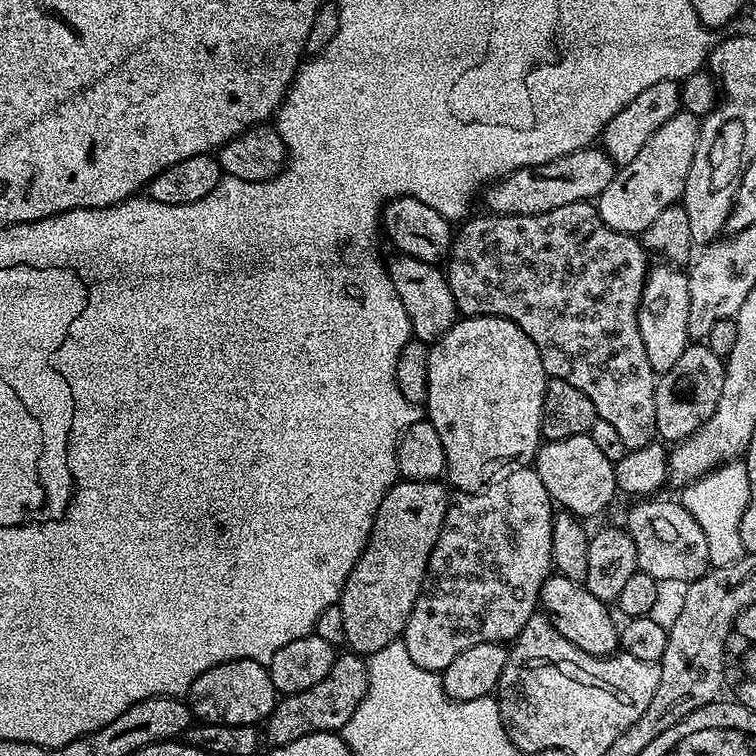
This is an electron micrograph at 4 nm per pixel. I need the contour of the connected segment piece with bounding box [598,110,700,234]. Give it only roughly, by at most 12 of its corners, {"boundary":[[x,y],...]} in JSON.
{"boundary":[[681,110],[619,165],[602,222],[643,234],[683,197],[700,120]]}

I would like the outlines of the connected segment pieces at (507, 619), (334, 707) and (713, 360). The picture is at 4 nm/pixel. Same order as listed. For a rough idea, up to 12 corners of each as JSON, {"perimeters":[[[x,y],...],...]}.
{"perimeters":[[[535,467],[457,491],[402,647],[515,640],[553,575]],[[360,654],[322,682],[281,695],[262,732],[272,746],[339,733],[368,689]],[[707,343],[656,381],[664,442],[693,436],[722,398],[725,361]]]}

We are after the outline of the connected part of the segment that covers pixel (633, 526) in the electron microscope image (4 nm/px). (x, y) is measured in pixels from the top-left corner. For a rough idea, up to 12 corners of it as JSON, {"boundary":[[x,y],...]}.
{"boundary":[[679,499],[628,516],[638,569],[661,582],[710,567],[702,526]]}

